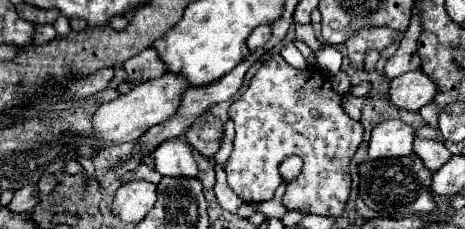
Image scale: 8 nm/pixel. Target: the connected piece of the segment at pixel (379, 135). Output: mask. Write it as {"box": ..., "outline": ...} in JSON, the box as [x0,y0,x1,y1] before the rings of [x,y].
{"box":[369,121,415,157],"outline":[[[383,121],[373,127],[371,141],[369,141],[369,157],[403,157],[413,153],[413,137],[415,131],[403,121]]]}

